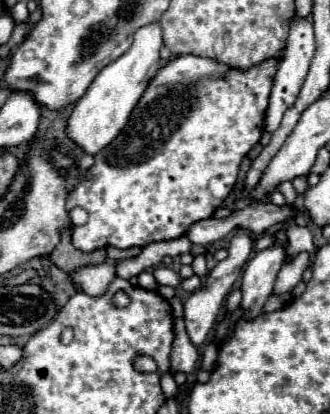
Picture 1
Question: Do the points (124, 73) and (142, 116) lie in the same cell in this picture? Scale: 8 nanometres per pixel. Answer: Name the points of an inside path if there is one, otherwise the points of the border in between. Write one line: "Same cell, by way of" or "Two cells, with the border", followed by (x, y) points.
Two cells, with the border (94, 155), (108, 146), (124, 129), (142, 94), (144, 94), (148, 84), (156, 76), (163, 64)

